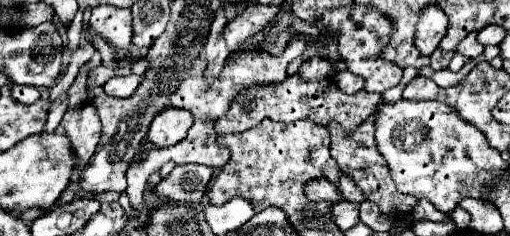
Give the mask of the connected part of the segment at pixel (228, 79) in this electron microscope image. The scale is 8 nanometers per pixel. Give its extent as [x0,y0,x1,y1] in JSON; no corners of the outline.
[170,34,308,118]

